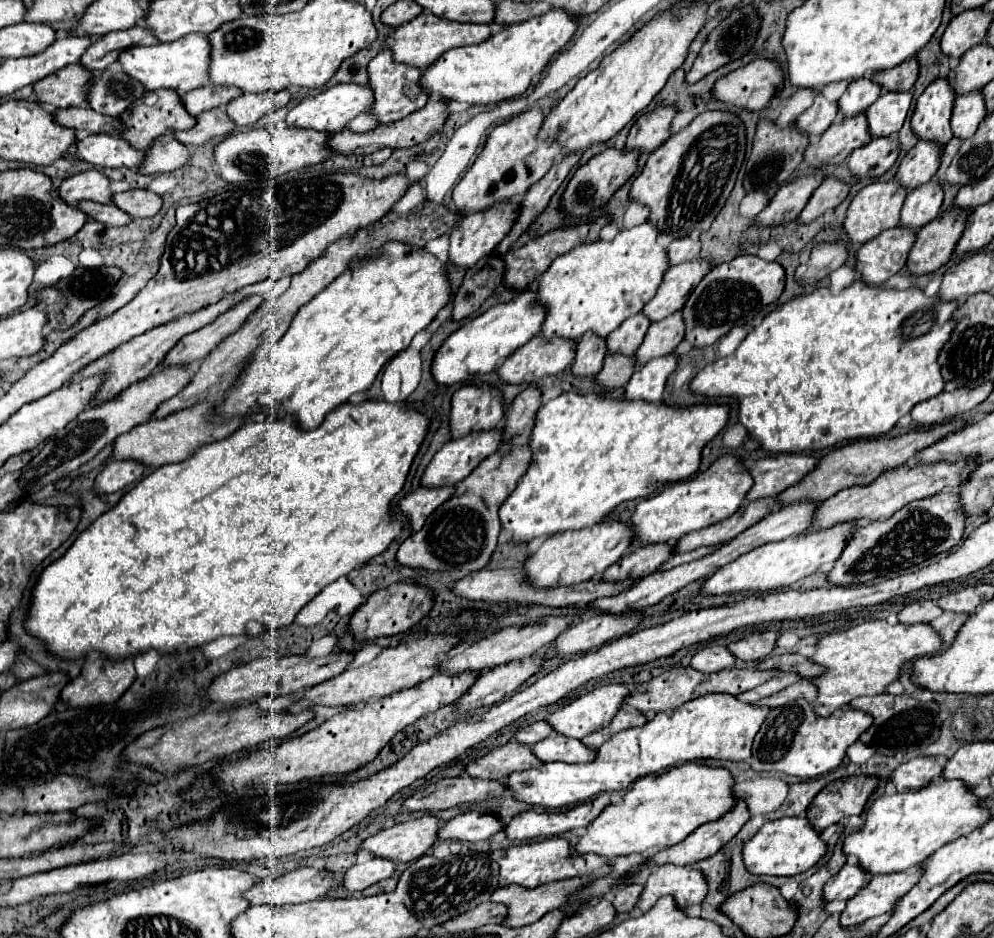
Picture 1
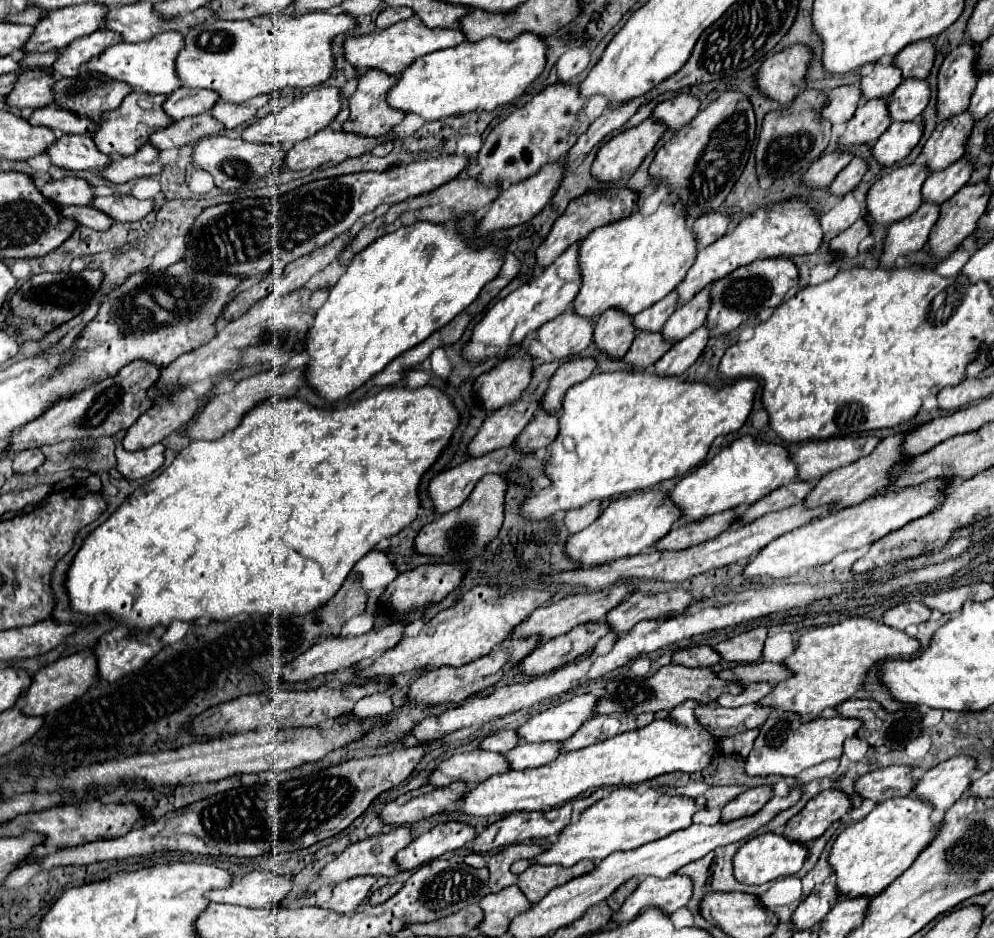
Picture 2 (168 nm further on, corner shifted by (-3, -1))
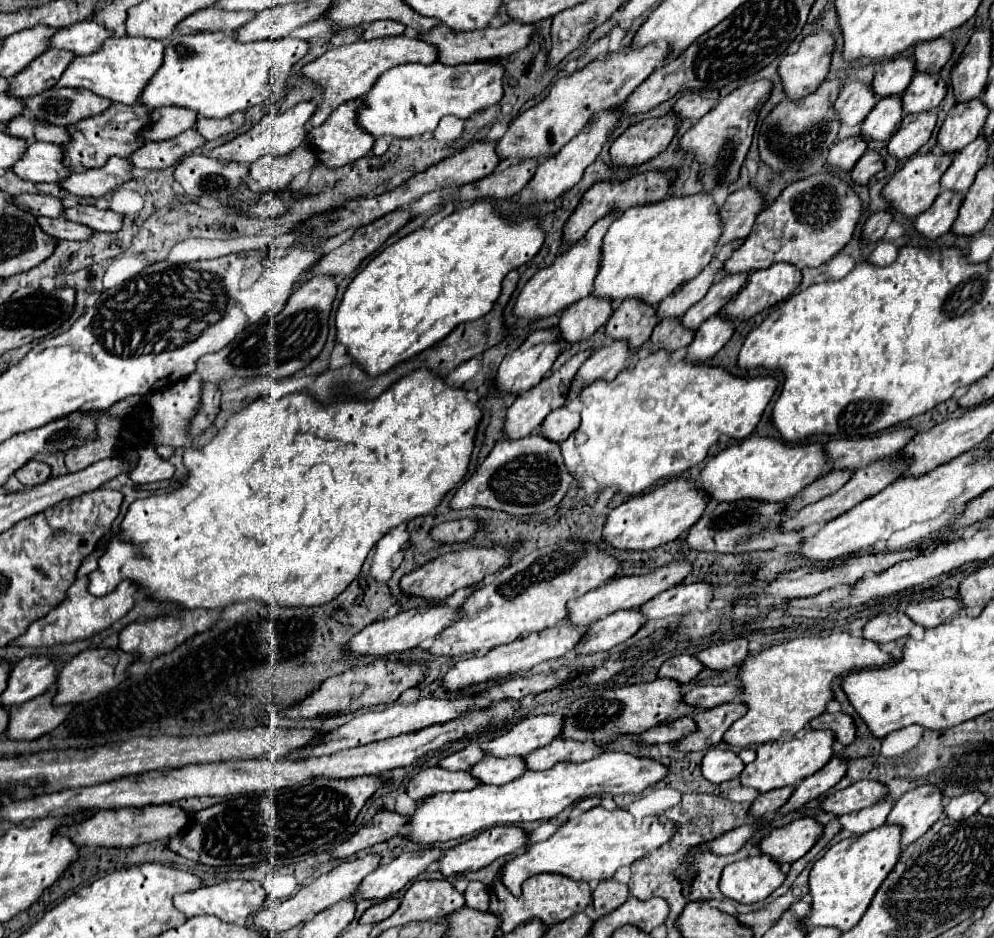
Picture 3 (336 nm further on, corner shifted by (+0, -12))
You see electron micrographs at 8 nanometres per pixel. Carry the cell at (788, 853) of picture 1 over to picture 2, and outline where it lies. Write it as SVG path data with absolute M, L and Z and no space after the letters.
M760 834L756 838L750 838L734 856L734 878L742 884L750 884L750 886L760 886L760 884L766 884L770 880L776 880L780 876L792 876L796 874L804 860L806 860L806 848L802 844L794 844L794 842L788 842L784 836L778 836L778 834Z

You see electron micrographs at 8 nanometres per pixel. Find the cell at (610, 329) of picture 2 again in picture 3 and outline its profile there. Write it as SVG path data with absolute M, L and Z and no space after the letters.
M627 299L609 317L605 335L613 341L627 341L633 351L649 339L655 325L655 307L641 307L637 299Z

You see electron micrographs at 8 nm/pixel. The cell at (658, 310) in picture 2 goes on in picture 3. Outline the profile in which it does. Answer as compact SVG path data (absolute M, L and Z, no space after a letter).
M731 243L731 245L725 245L717 255L715 259L695 277L691 279L689 283L685 283L683 287L679 287L677 291L673 291L673 295L669 295L667 299L663 299L657 309L655 309L655 315L657 319L679 319L685 315L685 311L689 307L693 307L701 297L705 297L709 285L715 281L715 275L721 271L723 267L723 261L731 255L731 251L739 247L739 243Z

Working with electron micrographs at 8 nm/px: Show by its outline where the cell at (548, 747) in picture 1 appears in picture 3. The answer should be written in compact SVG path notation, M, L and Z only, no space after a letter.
M487 755L483 763L477 763L477 767L469 769L481 783L499 783L505 785L509 781L515 781L527 771L525 759L497 759L493 755Z

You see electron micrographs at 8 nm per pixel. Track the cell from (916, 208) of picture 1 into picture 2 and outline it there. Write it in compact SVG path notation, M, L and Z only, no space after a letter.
M964 156L956 162L952 162L948 168L932 172L922 186L924 200L938 202L938 204L946 202L970 180L972 172L974 172L974 168L972 168L972 164L968 164L968 160L964 160Z

